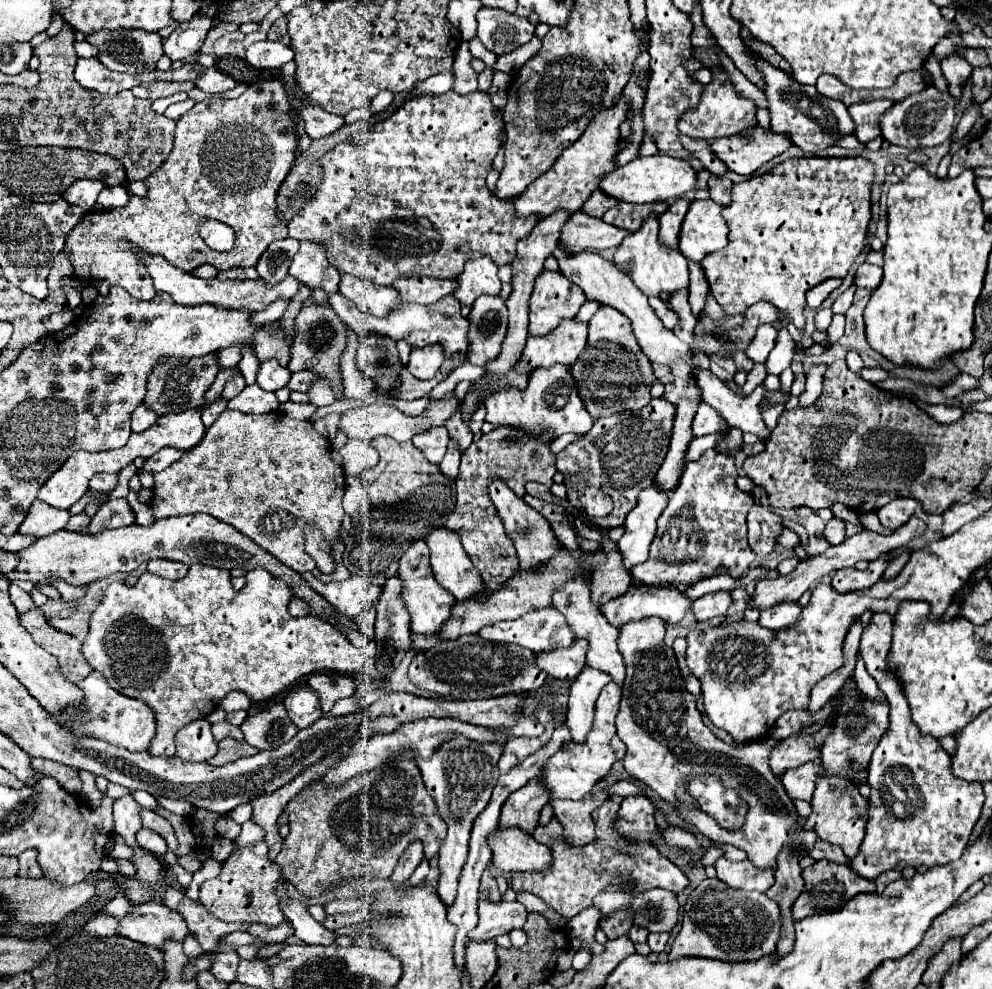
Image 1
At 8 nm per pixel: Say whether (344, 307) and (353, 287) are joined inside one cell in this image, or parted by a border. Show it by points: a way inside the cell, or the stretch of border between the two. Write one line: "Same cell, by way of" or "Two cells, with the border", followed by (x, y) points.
Two cells, with the border (338, 291), (343, 293), (344, 297), (352, 300), (363, 312), (379, 318), (385, 318), (393, 310), (396, 310), (400, 301)

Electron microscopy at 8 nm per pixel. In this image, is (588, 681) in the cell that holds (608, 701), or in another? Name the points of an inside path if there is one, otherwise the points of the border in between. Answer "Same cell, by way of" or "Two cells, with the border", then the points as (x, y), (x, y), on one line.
Two cells, with the border (572, 739), (576, 743), (583, 743), (586, 740), (594, 720), (595, 706), (601, 690), (612, 681)

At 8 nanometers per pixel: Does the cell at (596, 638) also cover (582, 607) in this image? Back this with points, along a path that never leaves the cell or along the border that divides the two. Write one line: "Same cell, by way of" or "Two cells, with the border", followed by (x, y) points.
Same cell, by way of (593, 622)

